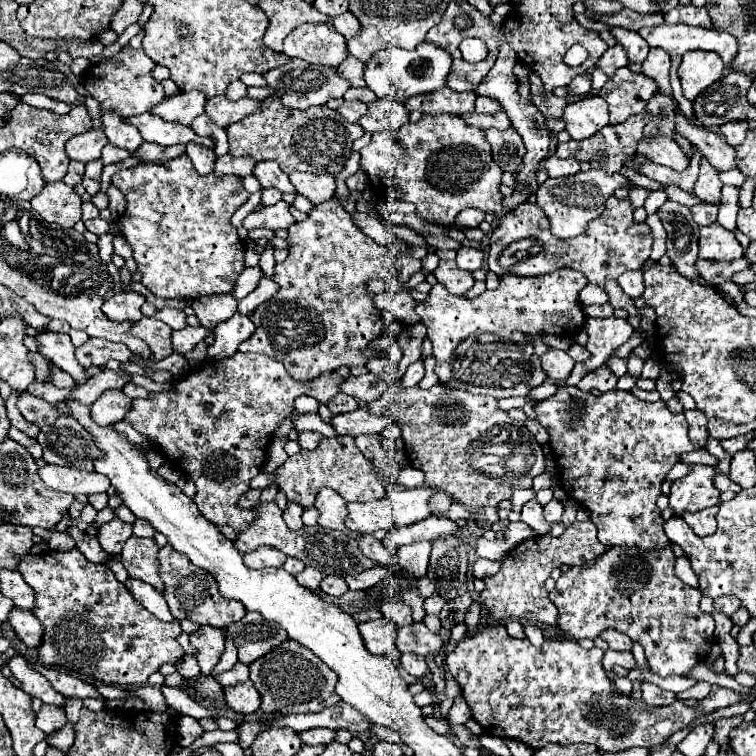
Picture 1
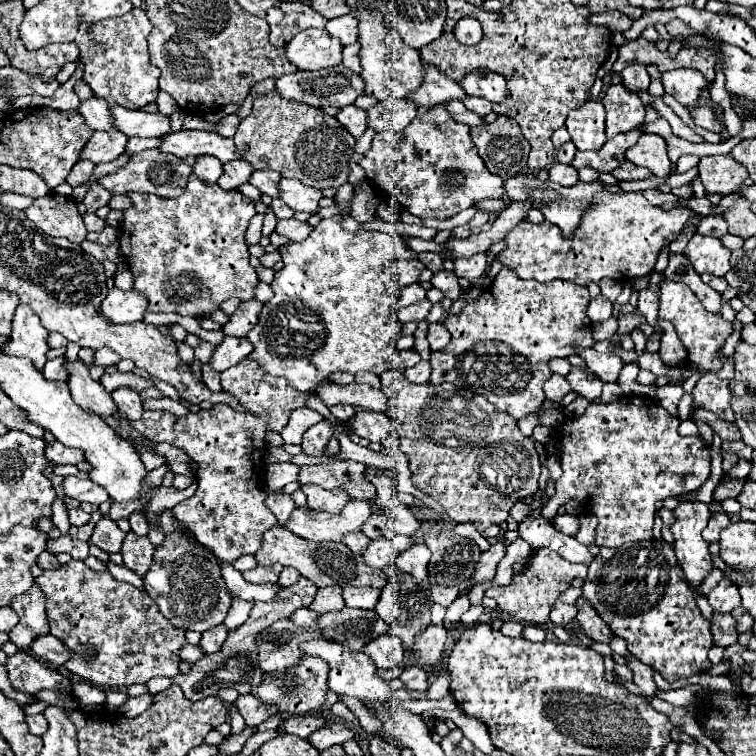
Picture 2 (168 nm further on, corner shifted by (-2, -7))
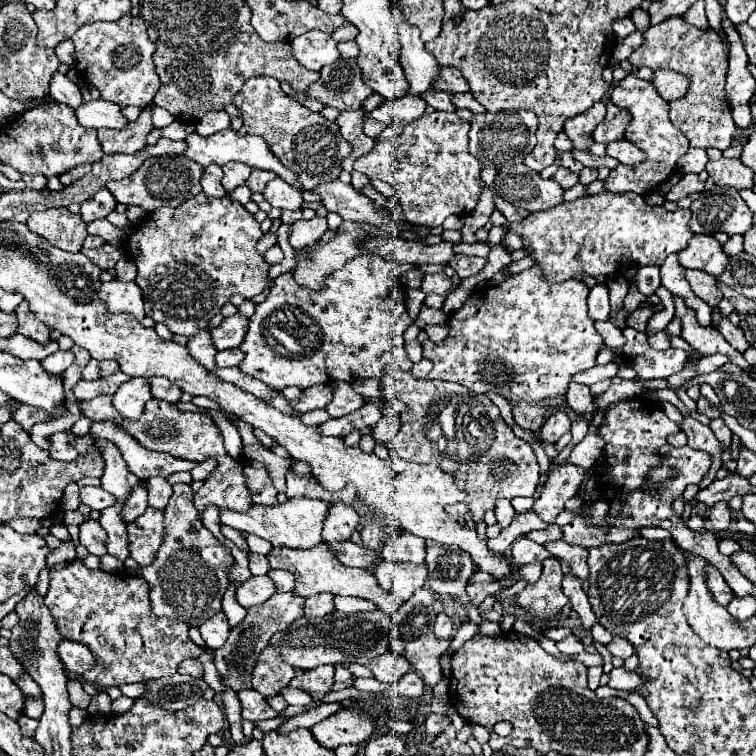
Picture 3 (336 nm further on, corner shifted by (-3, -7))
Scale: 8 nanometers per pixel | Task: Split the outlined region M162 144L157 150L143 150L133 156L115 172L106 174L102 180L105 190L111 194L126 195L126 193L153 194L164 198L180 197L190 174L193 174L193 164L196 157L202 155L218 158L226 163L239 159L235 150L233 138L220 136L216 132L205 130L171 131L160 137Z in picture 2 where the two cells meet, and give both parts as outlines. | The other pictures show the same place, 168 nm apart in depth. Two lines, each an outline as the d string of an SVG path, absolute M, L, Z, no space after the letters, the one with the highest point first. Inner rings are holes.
M205 130L171 131L160 137L159 149L178 158L200 157L202 155L218 158L226 163L239 159L233 138L220 136L216 132Z
M160 149L143 150L129 156L128 162L115 172L106 174L102 180L105 190L111 194L126 195L126 193L153 194L164 198L180 197L190 174L193 174L192 157L178 158L173 154L164 153Z

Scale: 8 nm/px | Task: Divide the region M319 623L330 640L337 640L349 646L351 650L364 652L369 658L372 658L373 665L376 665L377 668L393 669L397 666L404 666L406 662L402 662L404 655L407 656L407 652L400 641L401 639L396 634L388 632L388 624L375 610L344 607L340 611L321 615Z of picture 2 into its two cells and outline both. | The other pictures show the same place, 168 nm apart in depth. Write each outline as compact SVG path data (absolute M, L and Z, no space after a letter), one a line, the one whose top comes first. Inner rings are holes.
M344 607L340 611L327 612L319 619L330 640L337 640L349 649L362 651L367 642L385 634L389 627L375 610Z
M387 631L374 638L373 641L367 642L361 652L372 658L373 665L377 668L393 669L404 666L406 661L402 662L402 660L404 660L404 655L407 656L407 652L400 640L396 634L390 634Z

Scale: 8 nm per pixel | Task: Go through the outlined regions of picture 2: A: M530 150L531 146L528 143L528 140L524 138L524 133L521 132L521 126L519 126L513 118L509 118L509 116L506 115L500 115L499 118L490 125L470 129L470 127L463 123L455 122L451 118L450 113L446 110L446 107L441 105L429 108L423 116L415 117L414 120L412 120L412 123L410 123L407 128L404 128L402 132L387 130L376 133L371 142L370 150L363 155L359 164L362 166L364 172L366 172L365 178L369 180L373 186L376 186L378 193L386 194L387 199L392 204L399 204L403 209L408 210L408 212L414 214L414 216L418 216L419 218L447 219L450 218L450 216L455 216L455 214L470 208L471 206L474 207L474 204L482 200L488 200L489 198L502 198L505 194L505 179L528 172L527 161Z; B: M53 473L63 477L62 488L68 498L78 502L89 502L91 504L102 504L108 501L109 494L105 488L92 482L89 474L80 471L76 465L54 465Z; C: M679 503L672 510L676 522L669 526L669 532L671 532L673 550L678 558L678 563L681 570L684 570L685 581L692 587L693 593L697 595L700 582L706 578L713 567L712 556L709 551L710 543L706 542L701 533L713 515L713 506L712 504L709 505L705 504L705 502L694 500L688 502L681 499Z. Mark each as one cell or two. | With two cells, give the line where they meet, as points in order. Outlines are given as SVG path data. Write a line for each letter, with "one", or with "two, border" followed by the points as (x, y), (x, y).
A: two, border (471, 129), (471, 139), (477, 149), (477, 154), (490, 171), (504, 179)
B: two, border (63, 477), (71, 474), (81, 479), (89, 479)
C: one

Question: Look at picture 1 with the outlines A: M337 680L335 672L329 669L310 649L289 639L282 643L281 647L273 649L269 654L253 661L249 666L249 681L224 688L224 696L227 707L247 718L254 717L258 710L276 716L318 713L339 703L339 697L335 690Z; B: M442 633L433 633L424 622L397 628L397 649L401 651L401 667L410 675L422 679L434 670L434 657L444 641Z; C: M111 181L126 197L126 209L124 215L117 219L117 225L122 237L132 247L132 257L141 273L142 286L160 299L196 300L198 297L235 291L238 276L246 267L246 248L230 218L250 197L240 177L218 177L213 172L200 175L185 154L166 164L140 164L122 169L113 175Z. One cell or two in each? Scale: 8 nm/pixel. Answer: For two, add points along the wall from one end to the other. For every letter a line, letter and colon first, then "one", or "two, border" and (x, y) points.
A: two, border (249, 681), (259, 694), (260, 709)
B: two, border (401, 654), (406, 652), (415, 653), (431, 669)
C: one

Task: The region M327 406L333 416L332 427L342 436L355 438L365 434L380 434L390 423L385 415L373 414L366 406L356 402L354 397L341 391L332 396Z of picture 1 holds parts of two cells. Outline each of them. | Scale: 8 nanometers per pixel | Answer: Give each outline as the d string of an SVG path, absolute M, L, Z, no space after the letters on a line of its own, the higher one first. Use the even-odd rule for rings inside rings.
M341 391L337 395L333 395L330 402L327 403L328 409L332 412L332 416L338 415L339 413L348 413L355 411L360 406L359 402L356 402L354 397L351 395L345 395Z
M360 405L355 411L334 415L331 420L332 427L339 435L353 438L365 434L380 434L389 423L388 417L373 414L364 405Z

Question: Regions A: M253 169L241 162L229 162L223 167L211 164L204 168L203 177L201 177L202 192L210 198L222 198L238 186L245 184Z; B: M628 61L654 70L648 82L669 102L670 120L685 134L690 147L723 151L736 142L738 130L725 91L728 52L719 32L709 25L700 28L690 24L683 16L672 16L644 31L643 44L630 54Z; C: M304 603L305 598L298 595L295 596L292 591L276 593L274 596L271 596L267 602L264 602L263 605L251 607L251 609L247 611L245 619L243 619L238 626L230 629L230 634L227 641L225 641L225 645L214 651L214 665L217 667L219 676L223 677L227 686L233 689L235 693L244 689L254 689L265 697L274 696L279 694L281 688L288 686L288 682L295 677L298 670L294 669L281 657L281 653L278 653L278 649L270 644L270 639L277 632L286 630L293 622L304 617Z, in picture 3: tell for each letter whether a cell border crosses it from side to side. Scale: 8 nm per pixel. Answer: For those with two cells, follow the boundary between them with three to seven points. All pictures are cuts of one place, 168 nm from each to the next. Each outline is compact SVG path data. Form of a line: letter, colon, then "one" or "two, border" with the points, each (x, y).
A: two, border (222, 167), (221, 184), (227, 193)
B: two, border (654, 71), (660, 68), (671, 69), (689, 81), (684, 95), (669, 102)
C: two, border (269, 643), (260, 651), (254, 661), (250, 672), (252, 688)

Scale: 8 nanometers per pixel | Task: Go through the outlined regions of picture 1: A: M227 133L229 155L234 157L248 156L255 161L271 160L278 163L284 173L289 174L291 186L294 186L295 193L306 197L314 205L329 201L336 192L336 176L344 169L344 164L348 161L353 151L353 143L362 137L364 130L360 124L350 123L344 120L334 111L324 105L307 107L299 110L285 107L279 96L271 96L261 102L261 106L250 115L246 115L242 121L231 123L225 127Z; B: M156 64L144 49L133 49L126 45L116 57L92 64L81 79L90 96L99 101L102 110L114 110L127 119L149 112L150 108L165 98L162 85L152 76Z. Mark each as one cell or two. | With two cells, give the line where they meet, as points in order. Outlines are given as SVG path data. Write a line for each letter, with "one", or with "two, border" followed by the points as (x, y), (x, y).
A: two, border (289, 174), (293, 171), (306, 171), (316, 174), (327, 173), (334, 176)
B: one

